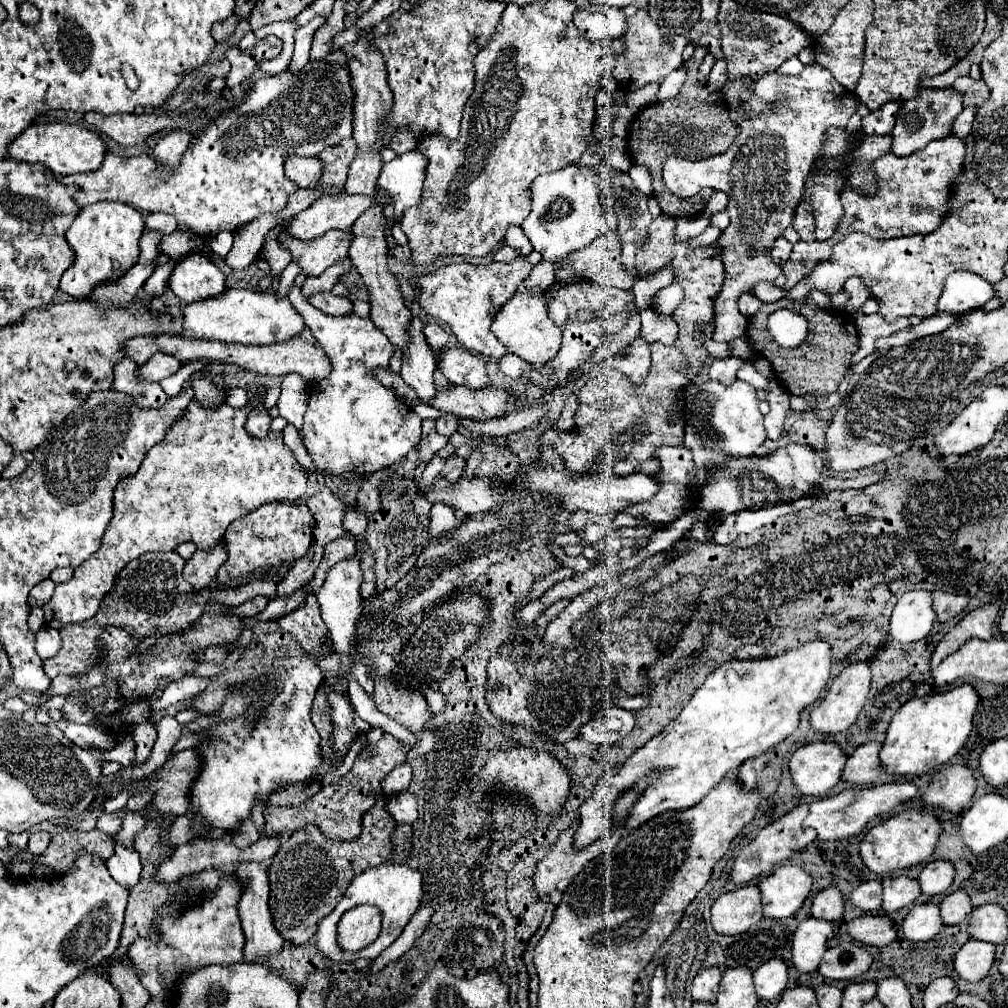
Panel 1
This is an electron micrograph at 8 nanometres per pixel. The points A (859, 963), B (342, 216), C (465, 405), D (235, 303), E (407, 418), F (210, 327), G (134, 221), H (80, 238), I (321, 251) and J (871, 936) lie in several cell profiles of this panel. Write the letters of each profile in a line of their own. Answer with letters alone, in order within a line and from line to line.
A
B
C
D F
E
G H
I
J

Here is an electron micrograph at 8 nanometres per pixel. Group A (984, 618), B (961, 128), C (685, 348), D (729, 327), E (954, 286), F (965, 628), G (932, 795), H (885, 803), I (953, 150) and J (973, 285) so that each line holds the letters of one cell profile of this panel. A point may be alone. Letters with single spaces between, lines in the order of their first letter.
A F
B
C
D
E J
G
H
I

